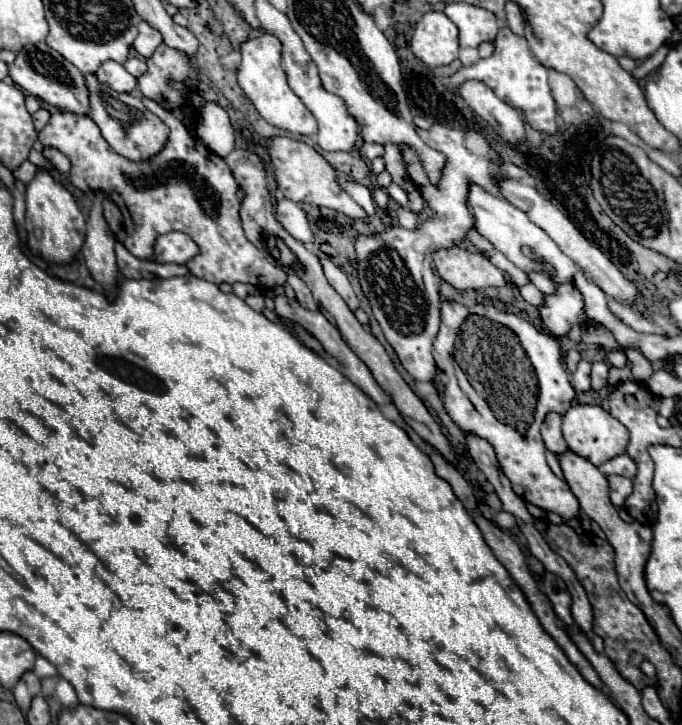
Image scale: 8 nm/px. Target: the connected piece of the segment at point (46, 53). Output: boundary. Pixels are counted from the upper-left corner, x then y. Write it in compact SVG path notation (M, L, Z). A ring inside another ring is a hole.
M40 41L38 45L28 45L28 47L20 49L16 53L14 63L10 63L8 69L10 69L12 81L18 87L22 87L26 93L40 97L42 101L46 101L58 109L66 109L66 111L72 111L78 115L88 115L88 111L90 111L88 87L86 87L82 73L70 61L66 61L58 51L50 49L44 41Z

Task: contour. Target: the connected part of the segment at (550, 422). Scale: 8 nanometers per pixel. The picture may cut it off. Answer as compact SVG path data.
M550 413L542 425L542 439L544 439L544 445L550 453L554 455L562 455L568 451L568 445L562 437L562 431L560 431L560 421L562 417L556 415L556 413Z

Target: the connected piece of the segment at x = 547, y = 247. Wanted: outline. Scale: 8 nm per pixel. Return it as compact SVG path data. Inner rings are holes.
M472 185L470 187L470 193L468 193L468 203L472 207L472 213L474 213L474 219L476 219L476 229L478 233L488 239L494 249L498 249L500 253L506 255L508 261L512 261L516 267L520 267L522 271L530 273L542 273L546 275L550 281L554 281L556 285L564 285L566 281L572 281L574 279L574 273L576 273L576 265L558 249L558 245L548 237L546 231L542 231L538 225L534 225L528 215L524 211L520 211L518 207L510 205L504 197L500 195L490 195L486 193L482 187L478 185ZM522 247L530 247L534 257L526 257L522 253ZM546 265L552 267L552 271L546 269Z

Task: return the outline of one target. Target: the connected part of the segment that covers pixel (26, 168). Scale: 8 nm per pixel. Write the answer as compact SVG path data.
M24 161L24 163L14 171L14 177L20 179L22 183L28 183L28 181L34 177L34 173L36 173L36 167L34 167L30 161Z

